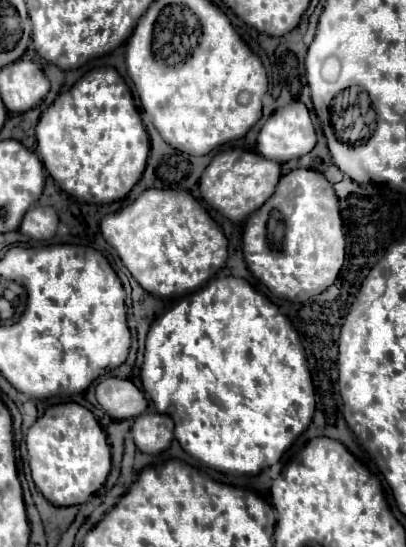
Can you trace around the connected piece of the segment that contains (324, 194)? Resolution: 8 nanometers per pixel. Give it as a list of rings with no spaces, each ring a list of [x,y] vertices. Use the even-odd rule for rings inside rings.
[[[293,169],[281,177],[271,199],[245,223],[243,255],[249,271],[265,287],[273,295],[289,301],[307,301],[335,283],[345,260],[345,233],[337,195],[323,173],[313,169]]]

